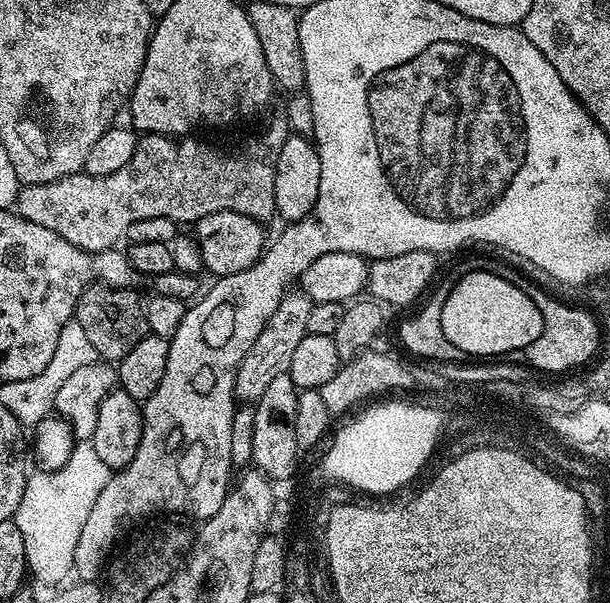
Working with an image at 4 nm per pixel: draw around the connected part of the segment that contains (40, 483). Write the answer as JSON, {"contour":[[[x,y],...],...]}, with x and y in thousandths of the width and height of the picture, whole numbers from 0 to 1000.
{"contour":[[[151,730],[126,731],[116,761],[90,781],[54,781],[41,793],[38,828],[31,828],[26,866],[38,887],[41,910],[123,910],[136,867],[162,828],[162,814],[175,808],[182,779],[162,761]]]}

